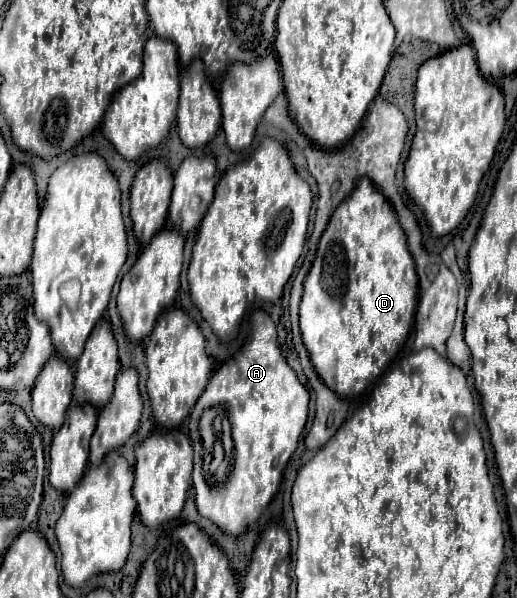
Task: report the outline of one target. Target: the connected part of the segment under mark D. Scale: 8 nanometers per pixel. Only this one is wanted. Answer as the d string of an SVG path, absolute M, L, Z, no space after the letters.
M358 181L352 197L336 209L324 237L318 243L316 259L304 281L300 303L300 331L314 369L322 381L340 397L350 397L372 387L386 365L400 351L414 325L418 307L418 277L414 259L406 245L406 235L388 199L368 181Z

